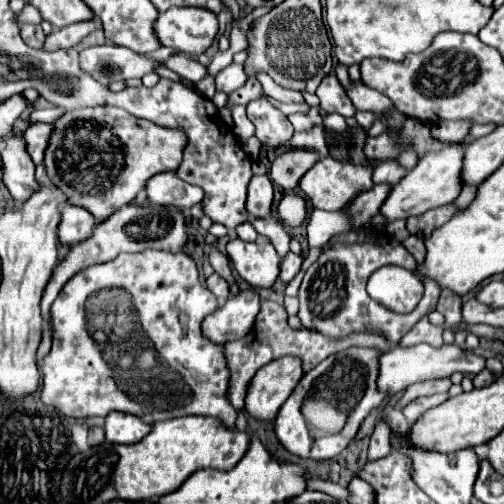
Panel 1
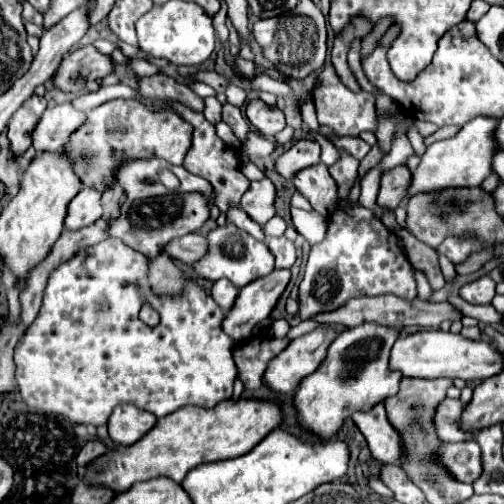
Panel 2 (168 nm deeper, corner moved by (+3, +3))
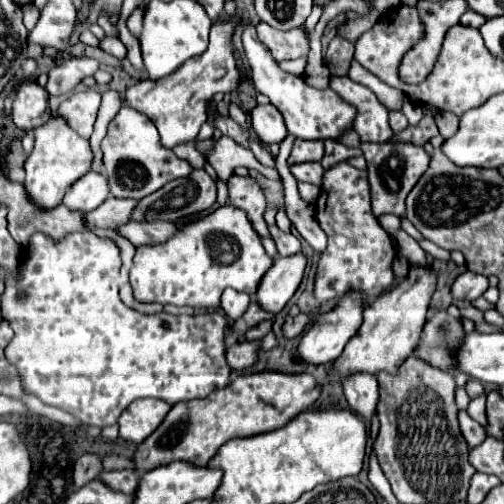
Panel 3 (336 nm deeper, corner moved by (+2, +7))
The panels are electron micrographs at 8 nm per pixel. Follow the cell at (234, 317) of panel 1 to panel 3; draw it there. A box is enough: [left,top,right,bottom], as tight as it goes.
[257,253,307,313]

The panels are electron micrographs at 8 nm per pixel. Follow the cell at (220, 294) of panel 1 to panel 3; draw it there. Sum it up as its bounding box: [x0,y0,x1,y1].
[221,289,249,321]

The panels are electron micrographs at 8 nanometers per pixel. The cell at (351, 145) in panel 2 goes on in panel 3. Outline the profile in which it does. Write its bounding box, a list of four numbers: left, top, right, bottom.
[321,141,361,169]

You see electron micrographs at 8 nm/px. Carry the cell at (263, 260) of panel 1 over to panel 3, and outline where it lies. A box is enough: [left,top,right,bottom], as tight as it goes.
[129,205,273,311]

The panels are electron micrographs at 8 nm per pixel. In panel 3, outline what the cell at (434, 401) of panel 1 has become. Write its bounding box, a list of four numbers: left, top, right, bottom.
[459,411,487,447]

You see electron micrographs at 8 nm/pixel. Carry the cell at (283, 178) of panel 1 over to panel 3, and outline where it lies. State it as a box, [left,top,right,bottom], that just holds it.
[289,139,323,165]

